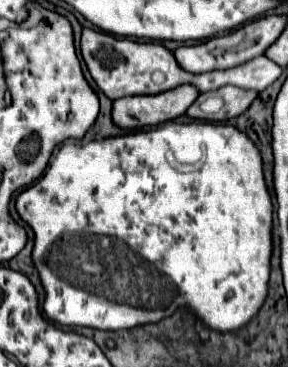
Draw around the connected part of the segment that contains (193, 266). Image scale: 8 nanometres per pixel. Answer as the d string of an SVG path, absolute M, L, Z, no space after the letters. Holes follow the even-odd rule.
M190 122L190 124L164 124L154 130L140 130L134 134L124 136L110 136L102 140L84 142L82 140L70 140L60 146L56 156L50 162L50 168L42 174L42 178L22 190L16 198L16 212L18 216L34 230L34 248L32 248L32 264L38 270L40 282L44 286L46 298L44 298L44 312L50 320L62 324L62 326L86 326L96 330L130 330L142 324L154 324L162 318L168 318L174 314L174 310L184 308L190 310L204 326L210 330L216 330L220 334L236 332L242 326L254 318L266 296L268 296L268 280L270 280L270 258L272 258L272 200L270 192L264 180L264 168L262 168L262 156L256 144L230 124L214 124L214 122ZM192 128L198 128L196 134L200 134L200 142L206 144L206 158L204 164L194 172L180 172L172 168L166 162L166 152L174 150L178 132L190 132Z

